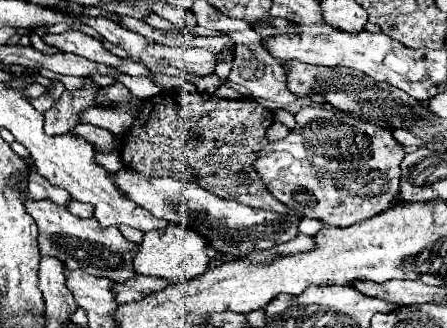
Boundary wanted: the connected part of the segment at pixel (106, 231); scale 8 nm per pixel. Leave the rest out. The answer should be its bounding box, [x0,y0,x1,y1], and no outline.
[25,200,135,282]

